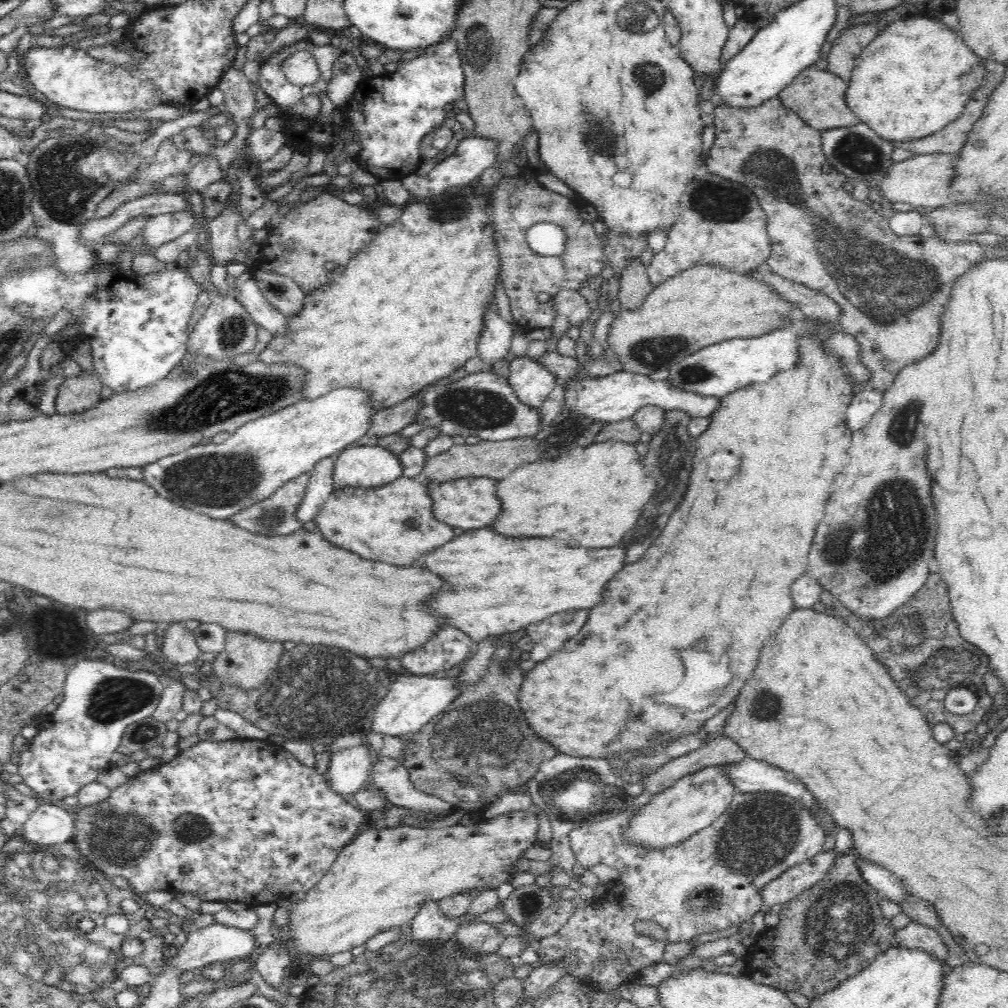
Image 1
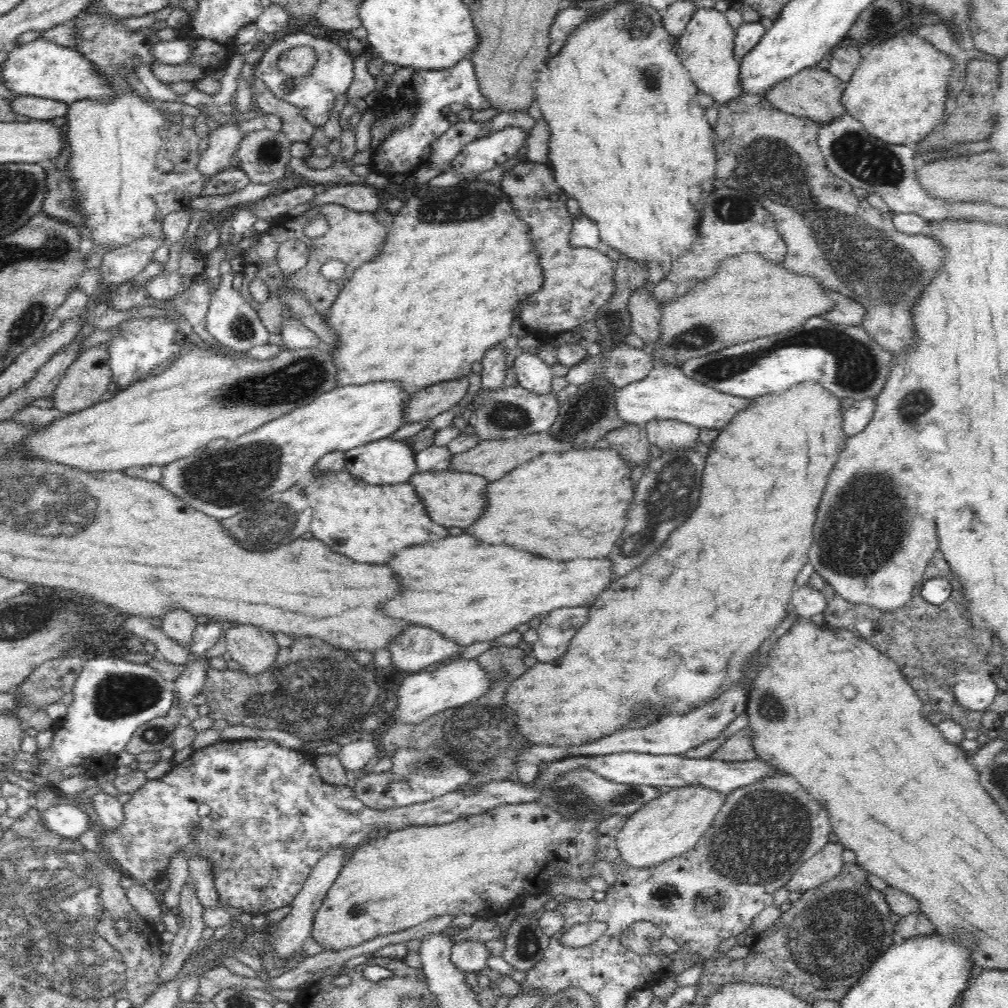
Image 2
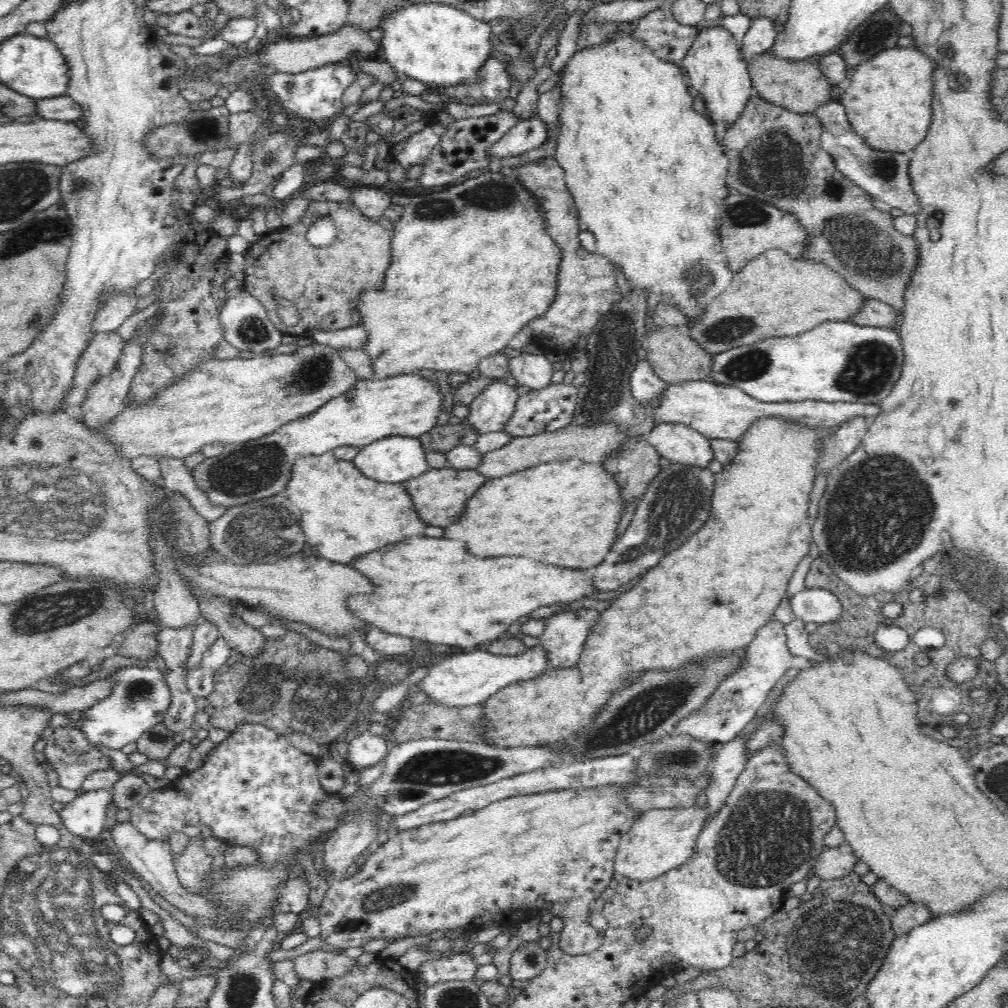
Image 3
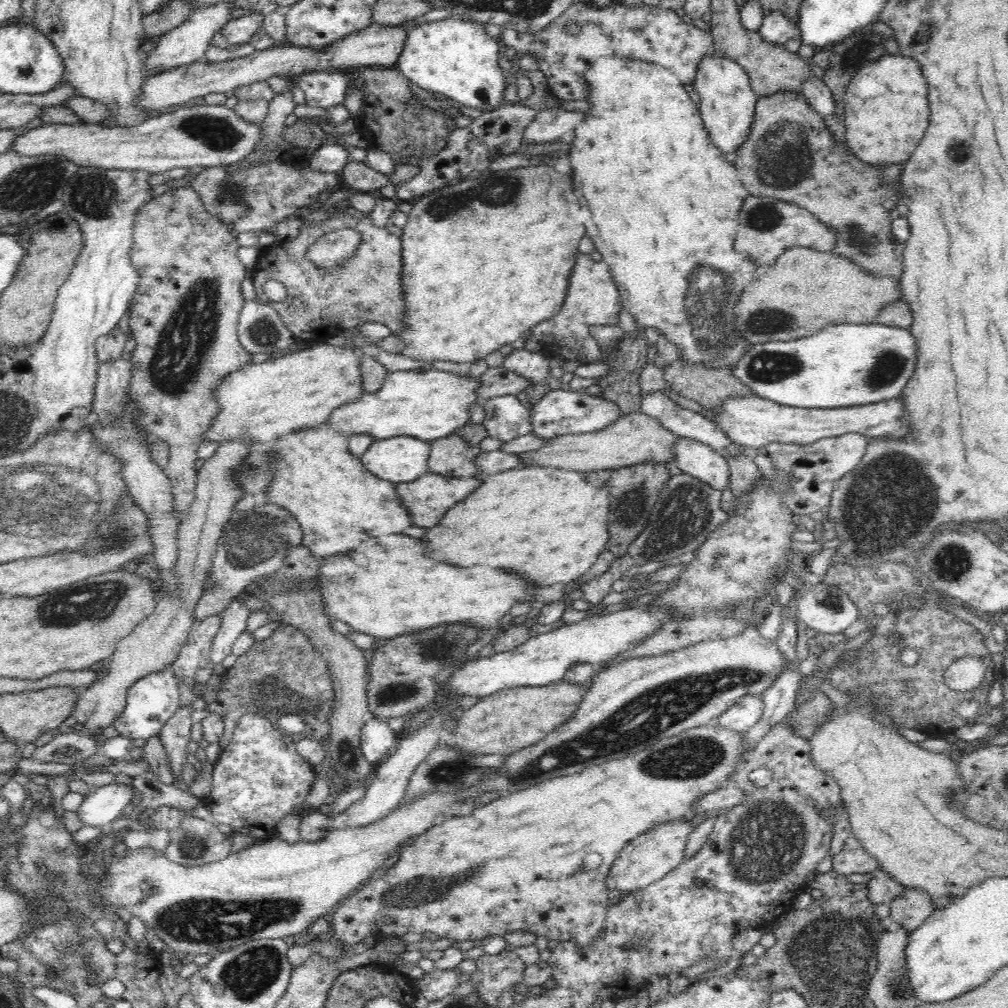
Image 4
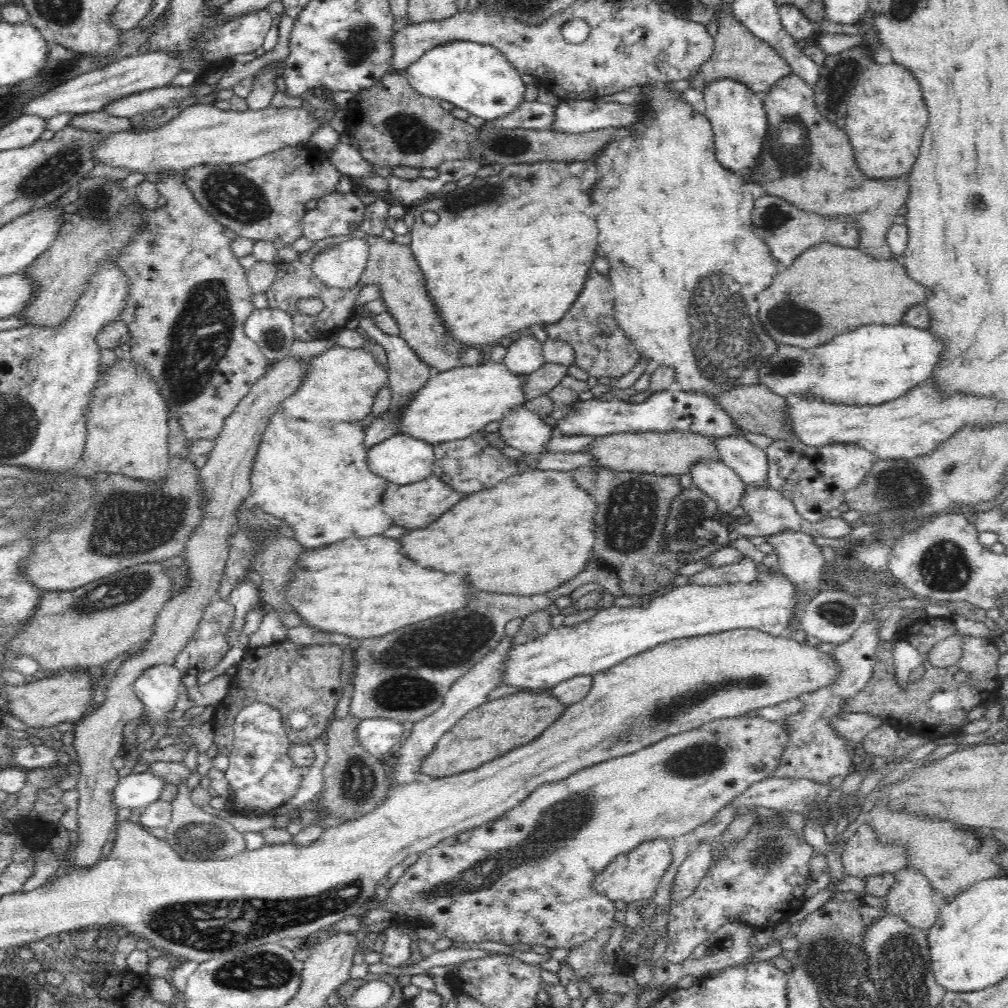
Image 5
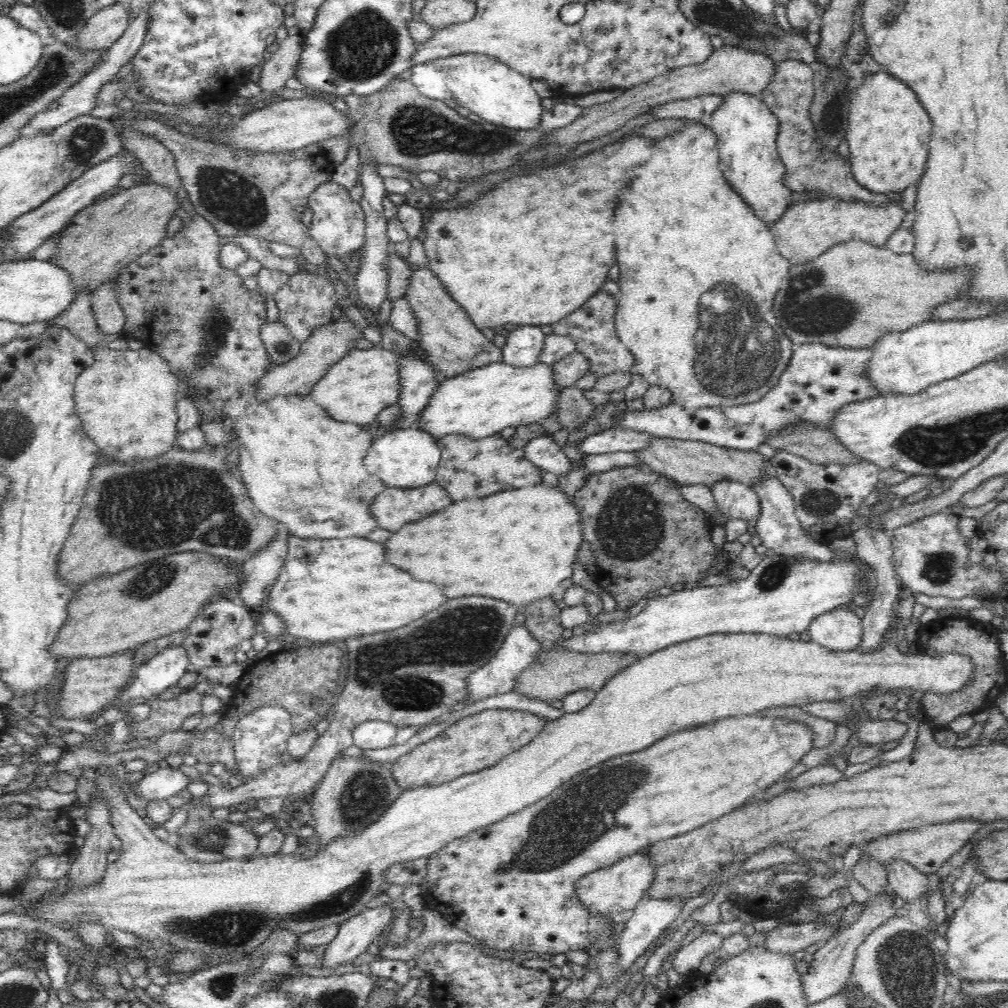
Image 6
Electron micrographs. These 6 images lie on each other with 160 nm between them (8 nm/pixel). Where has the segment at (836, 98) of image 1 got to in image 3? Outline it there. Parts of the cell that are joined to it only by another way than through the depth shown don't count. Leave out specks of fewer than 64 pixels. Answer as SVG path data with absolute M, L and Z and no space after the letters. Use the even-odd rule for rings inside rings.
M769 50L758 56L746 58L751 82L758 91L758 95L774 106L781 106L792 112L804 113L818 110L822 104L834 101L828 77L824 75L815 59L807 60L780 60L772 56Z

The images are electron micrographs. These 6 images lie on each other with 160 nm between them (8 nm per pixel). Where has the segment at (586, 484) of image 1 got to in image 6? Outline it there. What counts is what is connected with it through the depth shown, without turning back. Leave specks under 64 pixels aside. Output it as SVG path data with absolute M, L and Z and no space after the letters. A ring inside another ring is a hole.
M546 482L528 485L474 500L466 498L448 506L444 512L406 524L386 542L386 558L390 564L410 572L416 580L444 584L448 598L490 596L525 606L549 598L560 582L572 577L576 554L585 542L581 518L575 503L560 487Z

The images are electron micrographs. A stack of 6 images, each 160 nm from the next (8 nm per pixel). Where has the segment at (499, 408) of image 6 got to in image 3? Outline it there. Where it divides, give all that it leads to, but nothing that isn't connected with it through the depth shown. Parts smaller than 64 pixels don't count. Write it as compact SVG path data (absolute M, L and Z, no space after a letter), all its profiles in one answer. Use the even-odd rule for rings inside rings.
M404 374L382 379L358 379L355 386L344 394L329 400L317 411L301 419L291 420L278 428L278 432L248 440L242 444L225 445L223 451L216 456L206 457L203 462L190 471L195 485L203 490L212 504L223 505L225 508L240 506L256 502L274 495L283 494L292 476L292 468L300 456L320 456L320 454L333 451L340 446L365 447L375 441L390 436L416 437L430 432L438 426L436 418L442 410L443 395L438 384L432 384L419 374Z

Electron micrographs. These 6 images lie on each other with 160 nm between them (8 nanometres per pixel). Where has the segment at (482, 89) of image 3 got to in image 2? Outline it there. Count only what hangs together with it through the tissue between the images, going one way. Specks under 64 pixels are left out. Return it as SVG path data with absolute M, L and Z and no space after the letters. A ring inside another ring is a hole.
M470 57L462 58L459 63L447 69L433 71L415 70L407 84L413 91L416 100L408 105L415 108L413 119L407 126L396 127L379 145L377 153L371 156L369 166L374 173L392 179L395 174L413 175L422 164L427 162L424 148L446 132L453 122L453 118L442 115L444 106L451 106L458 102L476 110L490 108L490 101L480 93L478 79Z

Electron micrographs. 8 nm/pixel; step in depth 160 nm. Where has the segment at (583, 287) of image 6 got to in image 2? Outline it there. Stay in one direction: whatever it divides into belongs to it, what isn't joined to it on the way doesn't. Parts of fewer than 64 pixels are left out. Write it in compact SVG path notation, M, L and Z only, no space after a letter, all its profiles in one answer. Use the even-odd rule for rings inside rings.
M480 181L478 188L480 190L492 190L492 192L496 192L496 196L502 196L502 200L498 200L488 214L480 216L478 220L470 220L470 222L446 222L446 224L422 222L420 216L418 216L420 198L408 198L404 206L393 215L394 224L390 226L384 246L371 261L356 268L350 280L347 280L342 292L334 300L334 306L330 308L328 318L324 319L326 325L338 337L335 347L333 349L328 348L332 361L336 363L336 369L338 369L338 387L397 380L404 392L412 394L438 382L454 380L462 376L467 377L472 370L472 365L475 362L481 362L489 348L492 348L495 344L503 344L510 337L511 324L514 318L520 314L522 302L526 300L526 296L538 294L542 288L542 267L539 265L539 258L529 237L529 226L517 217L514 207L509 201L509 196L500 190L499 185L494 185L494 188L492 188L492 183L485 181Z

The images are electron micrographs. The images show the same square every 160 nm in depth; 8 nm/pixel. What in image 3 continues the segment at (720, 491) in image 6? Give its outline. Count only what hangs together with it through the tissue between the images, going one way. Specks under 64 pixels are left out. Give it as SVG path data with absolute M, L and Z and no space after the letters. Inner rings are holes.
M657 423L646 440L672 463L708 467L715 459L710 439L678 423Z

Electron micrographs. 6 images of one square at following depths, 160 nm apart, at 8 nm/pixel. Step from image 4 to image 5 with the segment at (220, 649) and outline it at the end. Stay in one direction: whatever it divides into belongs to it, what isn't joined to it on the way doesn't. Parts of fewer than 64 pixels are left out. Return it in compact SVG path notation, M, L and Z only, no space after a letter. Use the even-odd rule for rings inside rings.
M250 575L242 580L240 584L232 588L232 592L228 598L230 604L234 605L235 613L231 625L227 632L229 636L229 644L236 646L238 644L238 636L242 632L242 626L246 620L246 614L255 609L256 604L262 606L262 600L259 596L259 585L257 576Z

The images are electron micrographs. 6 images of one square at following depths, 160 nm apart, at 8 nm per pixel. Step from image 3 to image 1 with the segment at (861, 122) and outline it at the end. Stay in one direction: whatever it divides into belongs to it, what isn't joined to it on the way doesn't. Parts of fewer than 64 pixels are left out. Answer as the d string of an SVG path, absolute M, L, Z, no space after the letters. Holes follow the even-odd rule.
M906 18L888 25L858 55L846 92L846 102L862 122L884 140L904 142L924 138L954 122L970 94L982 87L986 78L984 61L966 45L956 28L948 29L940 20Z

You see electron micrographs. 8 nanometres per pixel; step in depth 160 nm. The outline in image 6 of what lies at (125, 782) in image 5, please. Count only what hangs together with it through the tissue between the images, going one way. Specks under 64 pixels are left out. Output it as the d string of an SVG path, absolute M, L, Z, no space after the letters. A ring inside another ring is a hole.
M173 767L151 768L145 771L144 778L138 782L136 793L142 796L145 802L167 800L178 792L186 790L192 780Z

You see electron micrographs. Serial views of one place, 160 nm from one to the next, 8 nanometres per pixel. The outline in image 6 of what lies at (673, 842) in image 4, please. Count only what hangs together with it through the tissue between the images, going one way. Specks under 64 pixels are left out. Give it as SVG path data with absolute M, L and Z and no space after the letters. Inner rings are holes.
M641 850L620 859L617 864L582 876L574 885L576 885L578 899L591 914L618 918L623 912L631 913L637 904L644 899L652 880L654 880L654 864L651 864L647 854Z

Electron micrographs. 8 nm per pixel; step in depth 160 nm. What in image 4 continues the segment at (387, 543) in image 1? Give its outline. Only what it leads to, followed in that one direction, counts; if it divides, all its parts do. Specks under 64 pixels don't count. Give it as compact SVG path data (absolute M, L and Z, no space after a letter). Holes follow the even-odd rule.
M322 424L318 427L299 429L298 431L280 436L269 445L278 466L274 468L274 482L264 490L258 498L260 501L274 503L286 509L298 521L303 532L302 545L308 547L314 556L328 558L336 554L346 554L358 548L364 540L376 538L382 534L402 534L412 526L412 520L402 501L396 493L396 483L379 479L362 464L360 456L349 451L350 437L338 433Z

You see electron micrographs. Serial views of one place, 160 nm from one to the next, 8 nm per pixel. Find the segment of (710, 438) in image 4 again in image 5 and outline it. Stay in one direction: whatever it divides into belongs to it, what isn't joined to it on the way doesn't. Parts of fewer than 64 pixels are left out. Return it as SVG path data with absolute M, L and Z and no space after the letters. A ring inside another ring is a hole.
M742 436L711 438L721 461L733 468L750 485L771 487L767 479L768 463L765 450Z

